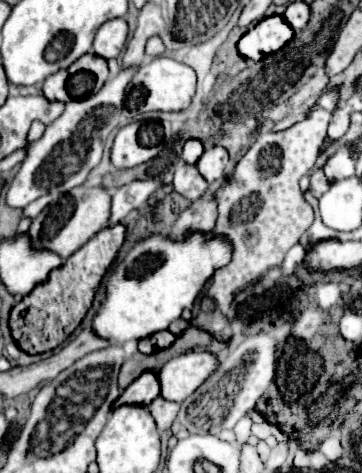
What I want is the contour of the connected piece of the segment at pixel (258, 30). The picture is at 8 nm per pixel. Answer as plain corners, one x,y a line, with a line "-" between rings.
270,16
242,36
238,42
238,52
248,60
262,60
266,54
278,52
292,38
292,26
282,16

